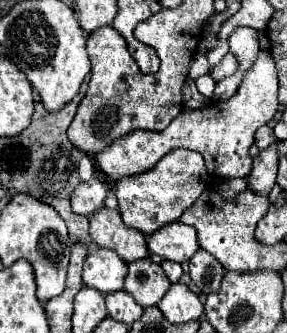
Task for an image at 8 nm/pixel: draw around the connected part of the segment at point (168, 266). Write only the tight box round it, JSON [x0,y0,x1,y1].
[161,261,183,283]

